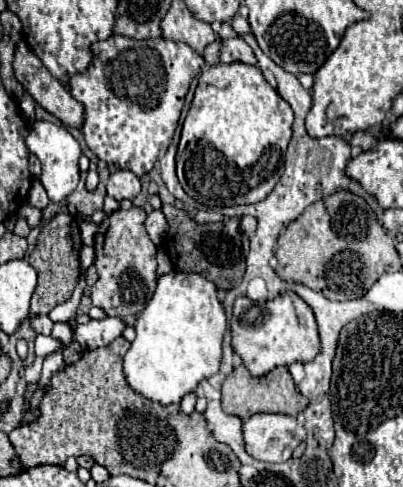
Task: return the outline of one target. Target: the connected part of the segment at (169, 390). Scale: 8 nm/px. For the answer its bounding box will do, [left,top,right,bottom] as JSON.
[124,272,226,406]

